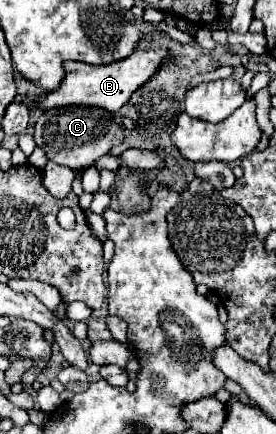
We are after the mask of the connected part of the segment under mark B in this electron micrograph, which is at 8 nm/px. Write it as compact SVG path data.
M133 51L133 57L125 57L125 61L115 61L99 67L77 63L77 61L65 61L65 77L61 85L49 93L41 93L37 97L35 107L39 107L41 111L49 111L65 105L91 105L113 113L121 109L129 101L131 93L157 71L161 59L165 57L167 57L167 51Z

